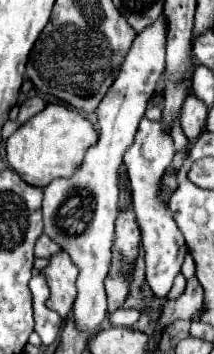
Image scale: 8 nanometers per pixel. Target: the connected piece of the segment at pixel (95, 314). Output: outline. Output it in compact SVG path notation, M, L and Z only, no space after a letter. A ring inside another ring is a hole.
M158 17L152 29L146 29L134 39L116 81L100 101L96 109L100 135L96 145L88 149L80 169L72 177L54 179L48 187L44 187L44 233L56 245L60 245L60 249L64 249L70 255L72 263L76 263L76 267L80 269L76 281L78 297L74 301L76 329L94 331L106 317L104 279L108 275L110 249L114 241L114 221L118 215L118 169L122 165L124 153L134 143L134 135L138 131L140 119L144 117L148 101L162 81L164 67L164 17Z

